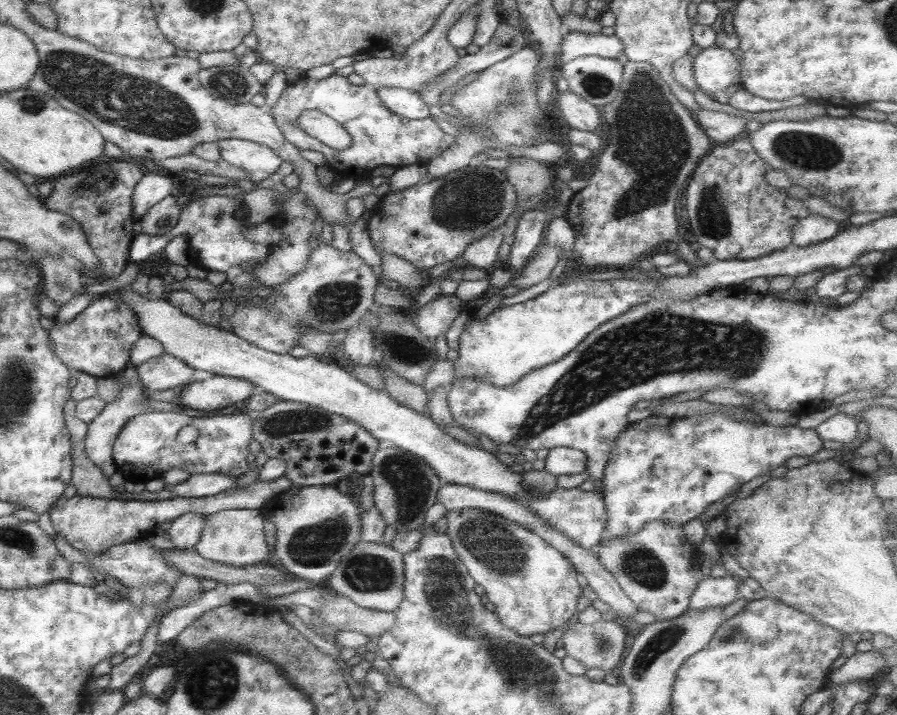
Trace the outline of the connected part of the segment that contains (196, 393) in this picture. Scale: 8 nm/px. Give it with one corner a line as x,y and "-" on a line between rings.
215,375
202,381
191,381
179,393
178,402
191,410
220,410
231,407
235,402
249,398
256,390
255,385
238,378

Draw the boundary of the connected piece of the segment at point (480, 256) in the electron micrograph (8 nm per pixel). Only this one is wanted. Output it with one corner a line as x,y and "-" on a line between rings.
495,229
491,233
485,234
485,237
467,244
461,266
487,269
491,265
496,265
498,263
497,251
499,250
502,238
501,230

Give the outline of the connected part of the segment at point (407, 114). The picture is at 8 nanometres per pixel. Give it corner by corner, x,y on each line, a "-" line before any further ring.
381,87
374,90
380,103
393,114
406,119
422,119
427,116
427,105
413,91
402,88

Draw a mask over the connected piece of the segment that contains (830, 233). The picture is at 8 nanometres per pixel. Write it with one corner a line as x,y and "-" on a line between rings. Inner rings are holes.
818,215
807,216
791,230
790,243
797,247
809,247
824,240
829,240
837,235
838,222
822,218

